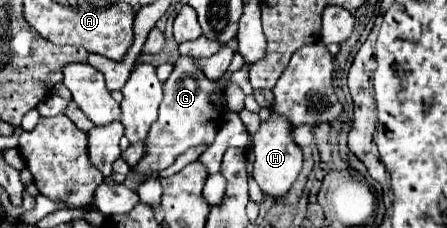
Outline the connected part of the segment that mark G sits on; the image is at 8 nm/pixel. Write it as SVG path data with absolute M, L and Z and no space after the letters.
M181 56L177 60L173 74L163 84L163 92L165 92L165 96L159 106L159 118L153 122L149 136L147 136L147 154L133 168L143 174L157 174L157 172L169 168L179 154L183 154L189 148L199 146L201 142L211 144L223 122L221 112L211 104L211 98L215 94L219 96L221 90L217 88L217 82L207 80L201 74L201 70L197 70L193 58Z

